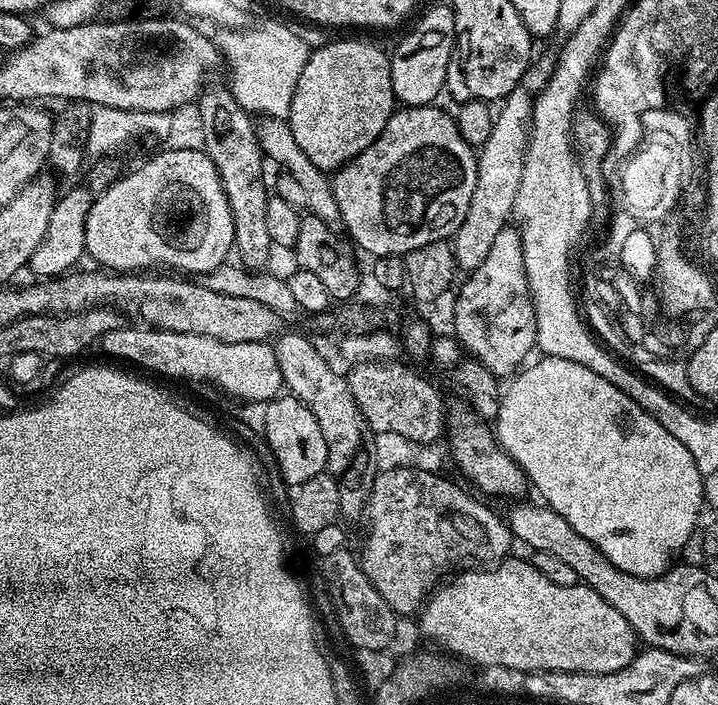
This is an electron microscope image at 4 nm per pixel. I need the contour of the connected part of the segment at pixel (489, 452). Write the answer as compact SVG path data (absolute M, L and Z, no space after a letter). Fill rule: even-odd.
M456 402L456 405L454 405L453 408L451 405L451 407L449 407L446 412L446 424L447 424L446 441L448 440L449 446L452 447L452 460L454 463L457 464L458 467L460 467L460 472L462 475L465 476L466 479L473 480L473 482L476 483L477 486L480 487L482 491L489 492L489 494L492 496L516 496L512 498L520 498L523 497L520 495L522 495L524 491L526 490L529 491L530 485L528 482L528 475L526 475L525 472L521 470L521 468L518 466L518 462L514 462L514 458L510 458L510 454L500 447L494 435L493 429L489 427L489 425L485 423L485 421L481 420L480 417L477 416L476 413L473 412L472 409L469 408L467 404L463 402Z

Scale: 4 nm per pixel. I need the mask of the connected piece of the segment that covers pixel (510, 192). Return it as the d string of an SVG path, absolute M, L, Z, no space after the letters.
M524 90L509 94L503 101L504 109L495 113L490 138L478 149L474 194L470 197L466 218L462 218L462 226L458 226L451 241L456 255L456 267L465 273L474 271L482 258L486 258L495 236L503 228L509 227L513 219L512 211L518 198L518 186L522 182L522 166L528 149L528 133L532 126L533 103L533 97L528 97Z

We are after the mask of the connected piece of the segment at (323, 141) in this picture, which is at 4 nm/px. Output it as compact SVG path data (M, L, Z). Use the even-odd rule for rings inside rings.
M336 40L333 44L324 44L321 48L313 47L308 54L306 66L302 66L302 78L294 90L290 110L286 117L294 142L302 149L302 154L310 158L315 168L325 174L335 173L356 156L366 150L382 134L386 122L392 117L398 101L392 89L389 53L383 52L376 44L367 44L364 40Z

